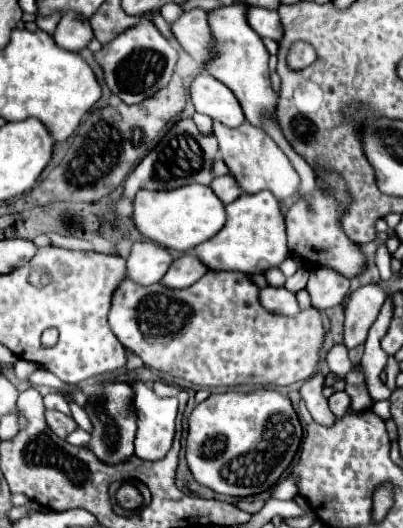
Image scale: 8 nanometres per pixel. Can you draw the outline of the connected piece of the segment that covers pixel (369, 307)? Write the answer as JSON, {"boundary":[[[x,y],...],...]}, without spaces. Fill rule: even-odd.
{"boundary":[[[376,283],[364,285],[350,295],[344,311],[344,345],[348,349],[366,341],[370,323],[376,321],[384,299],[386,293]]]}

